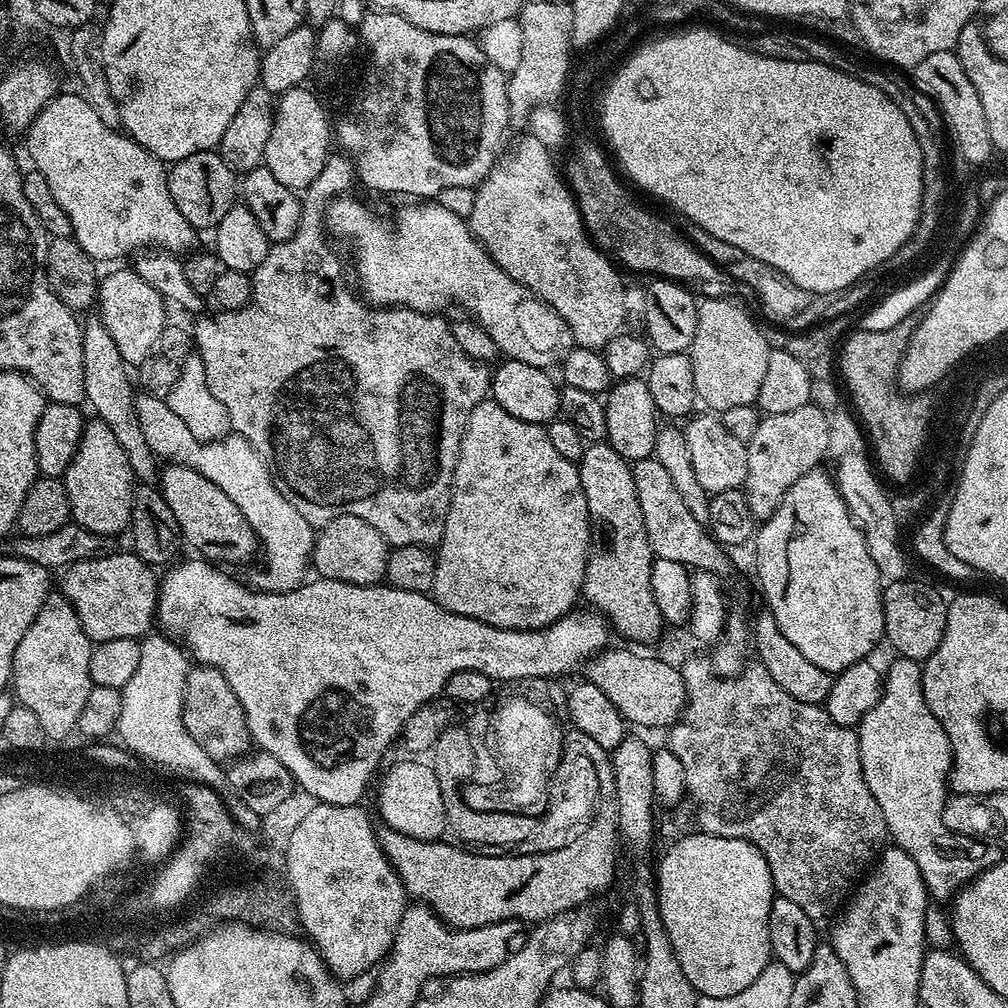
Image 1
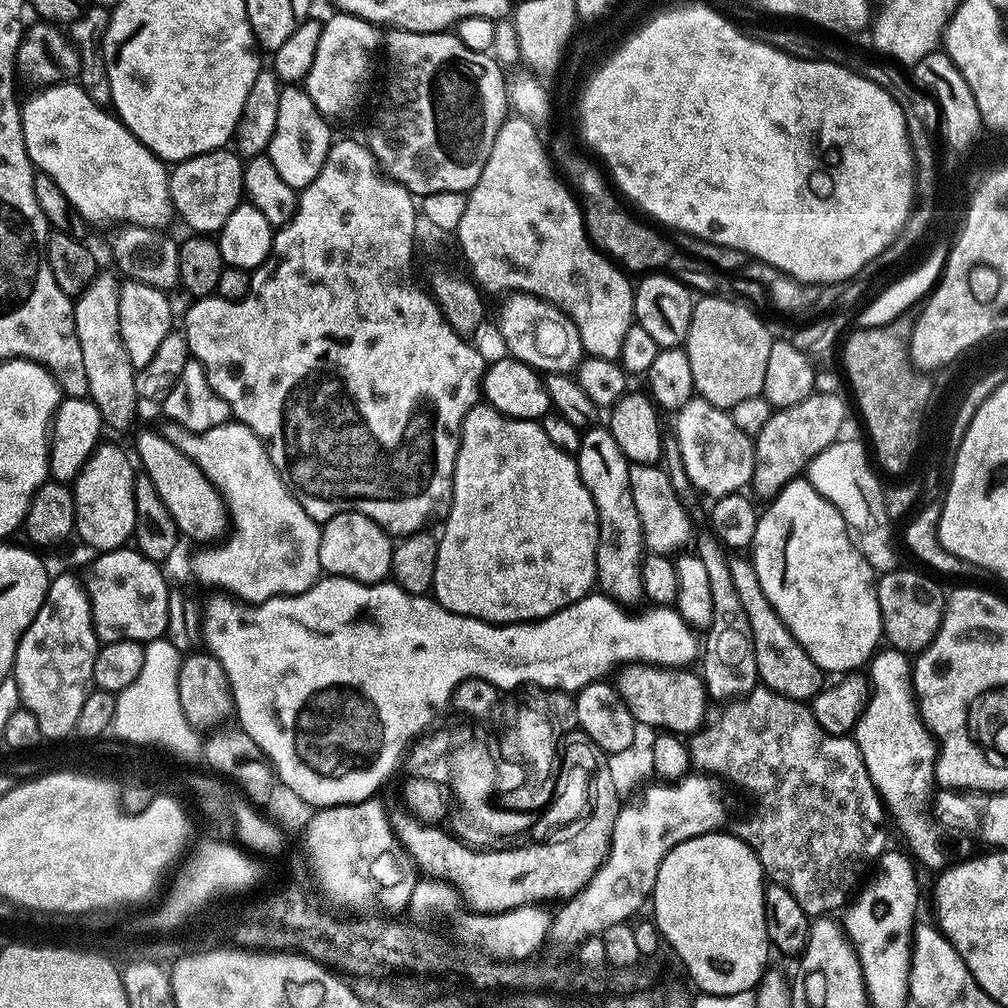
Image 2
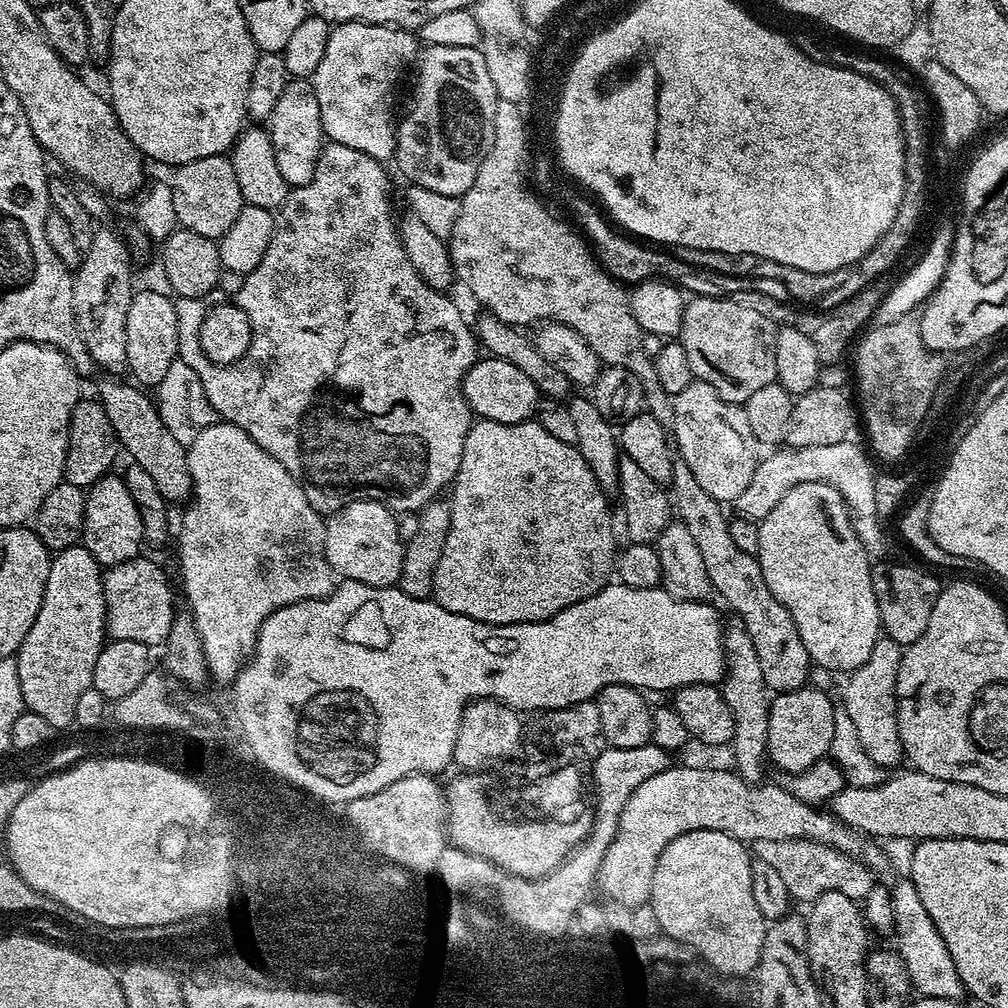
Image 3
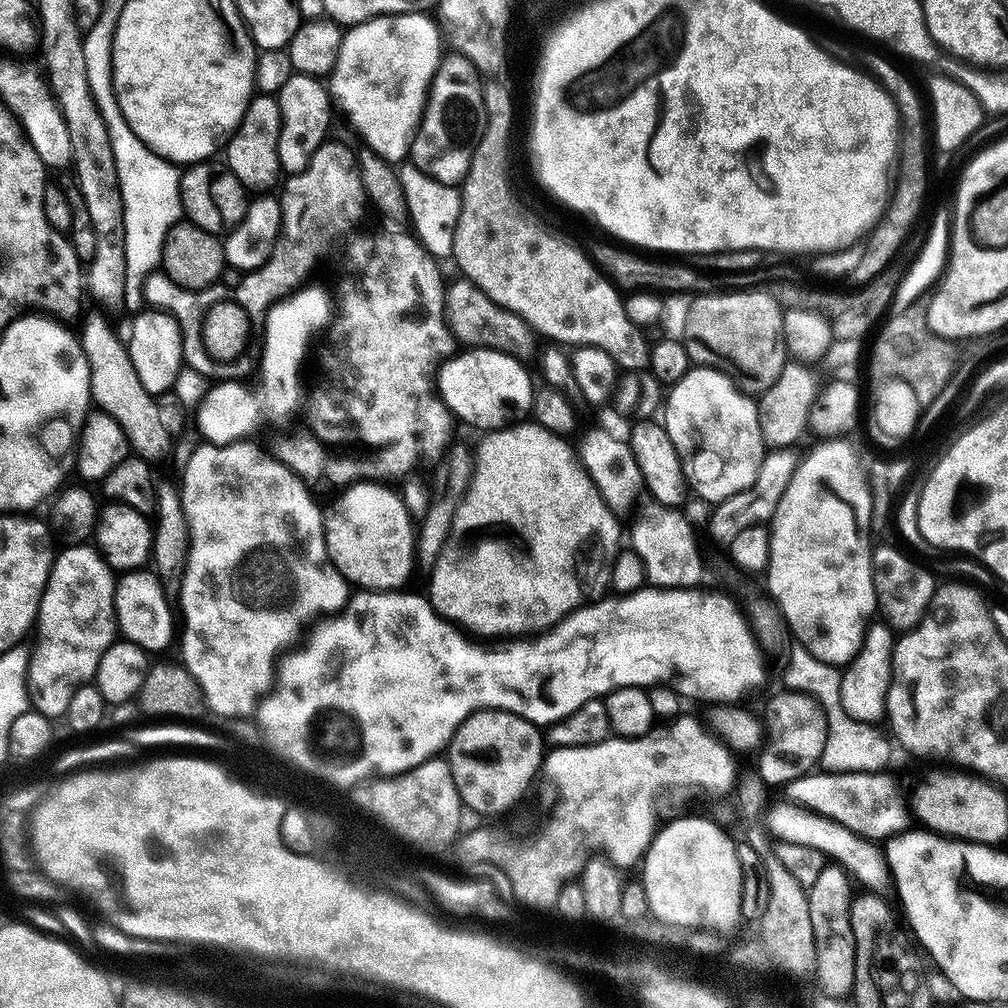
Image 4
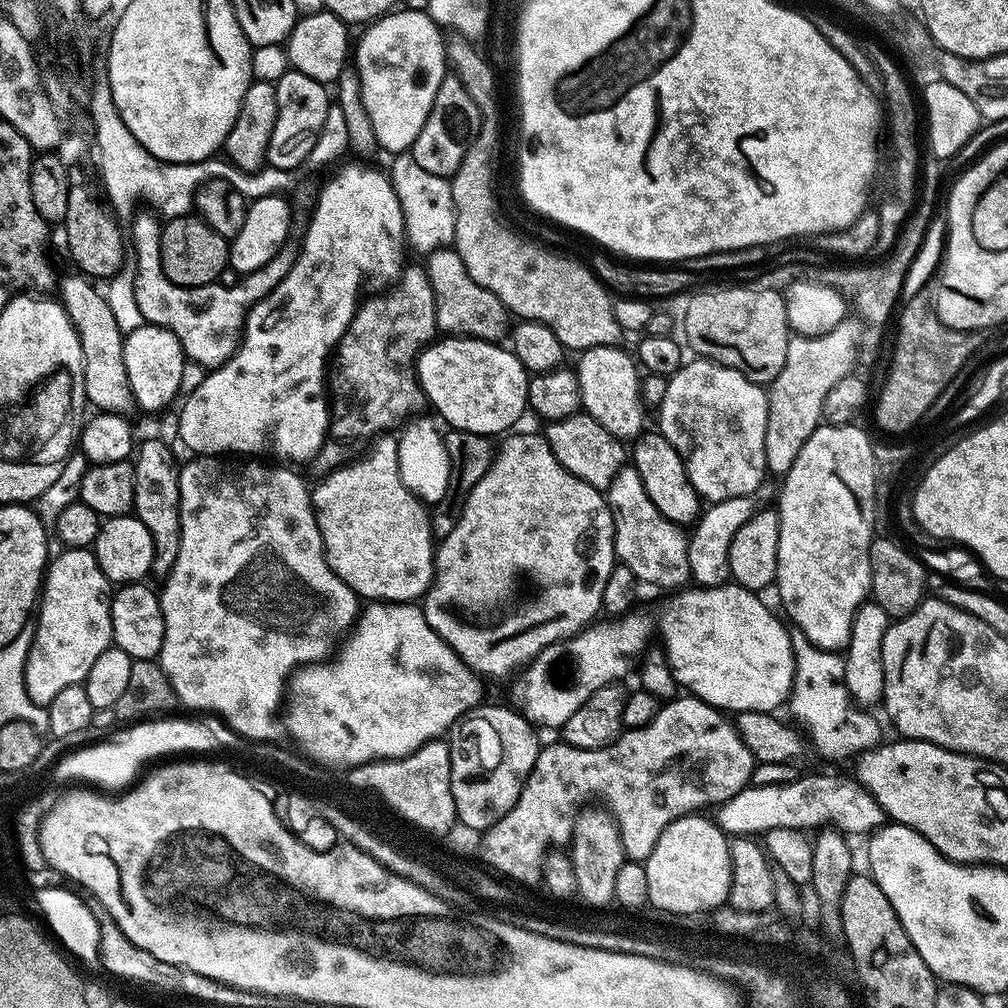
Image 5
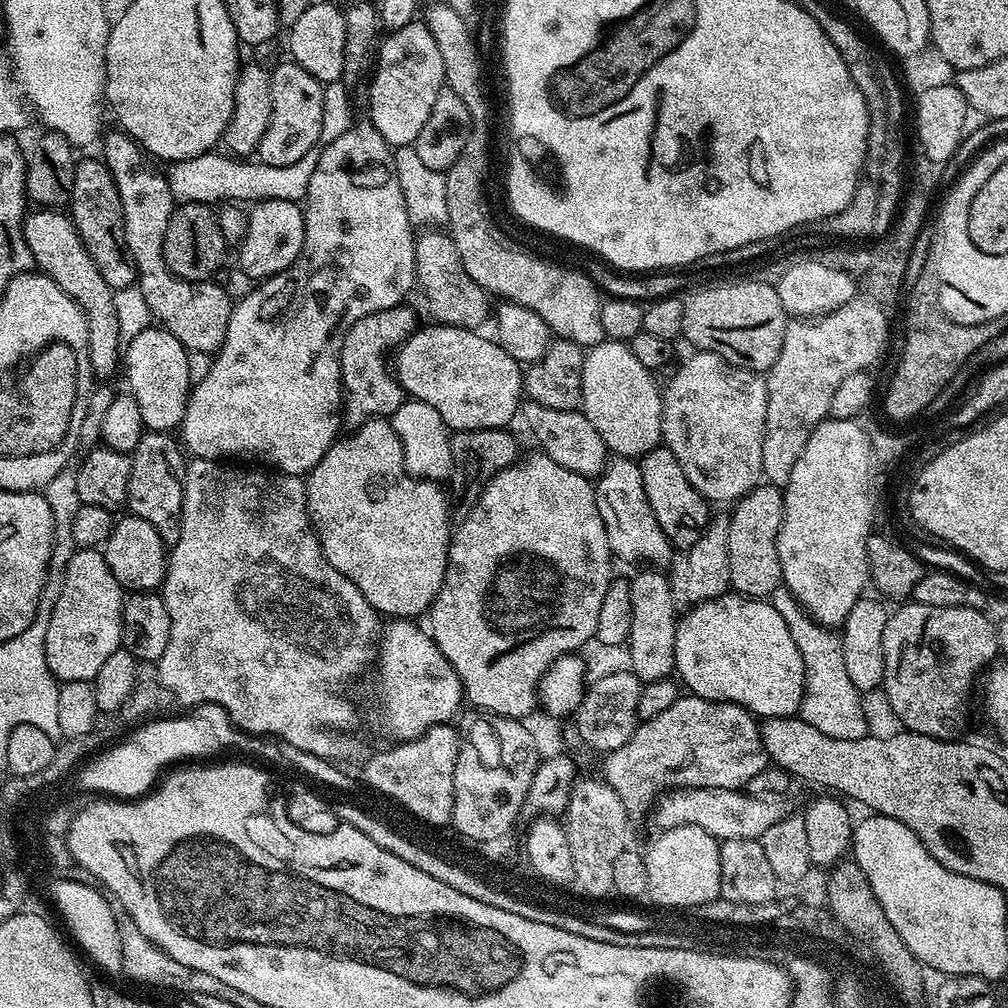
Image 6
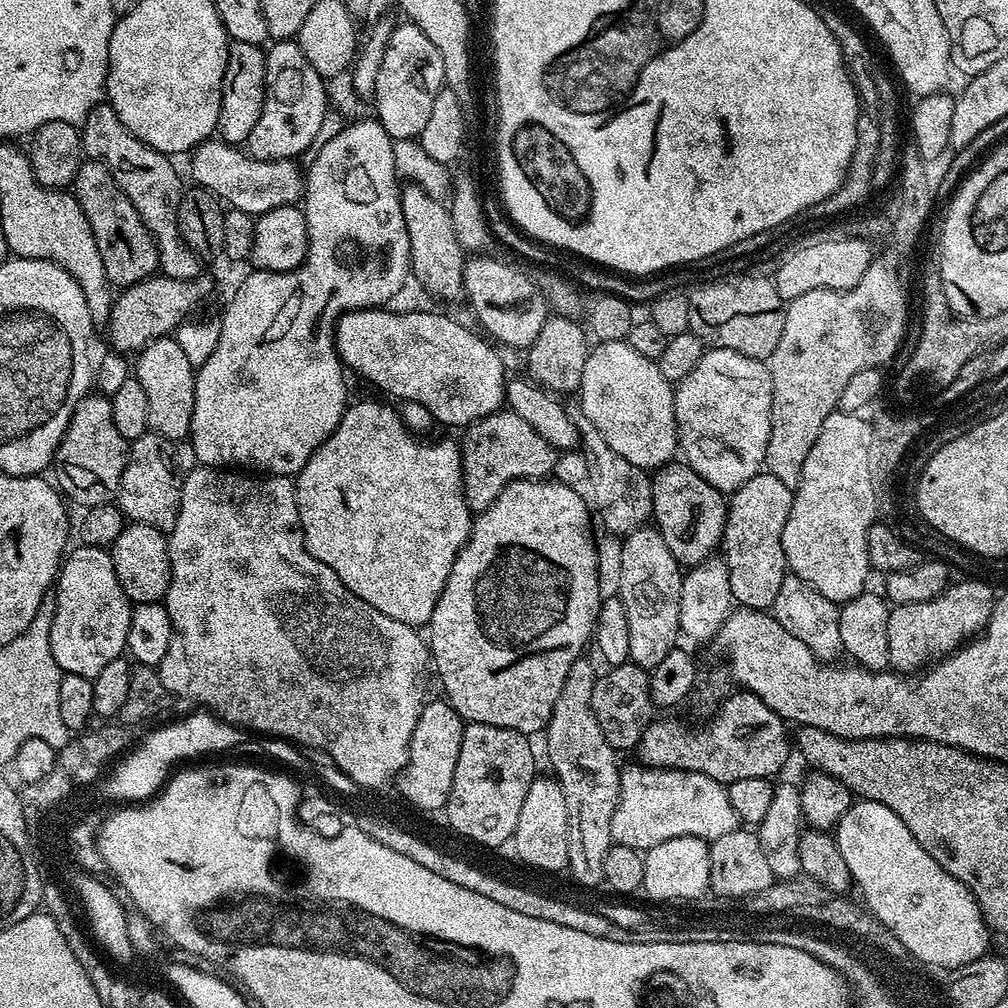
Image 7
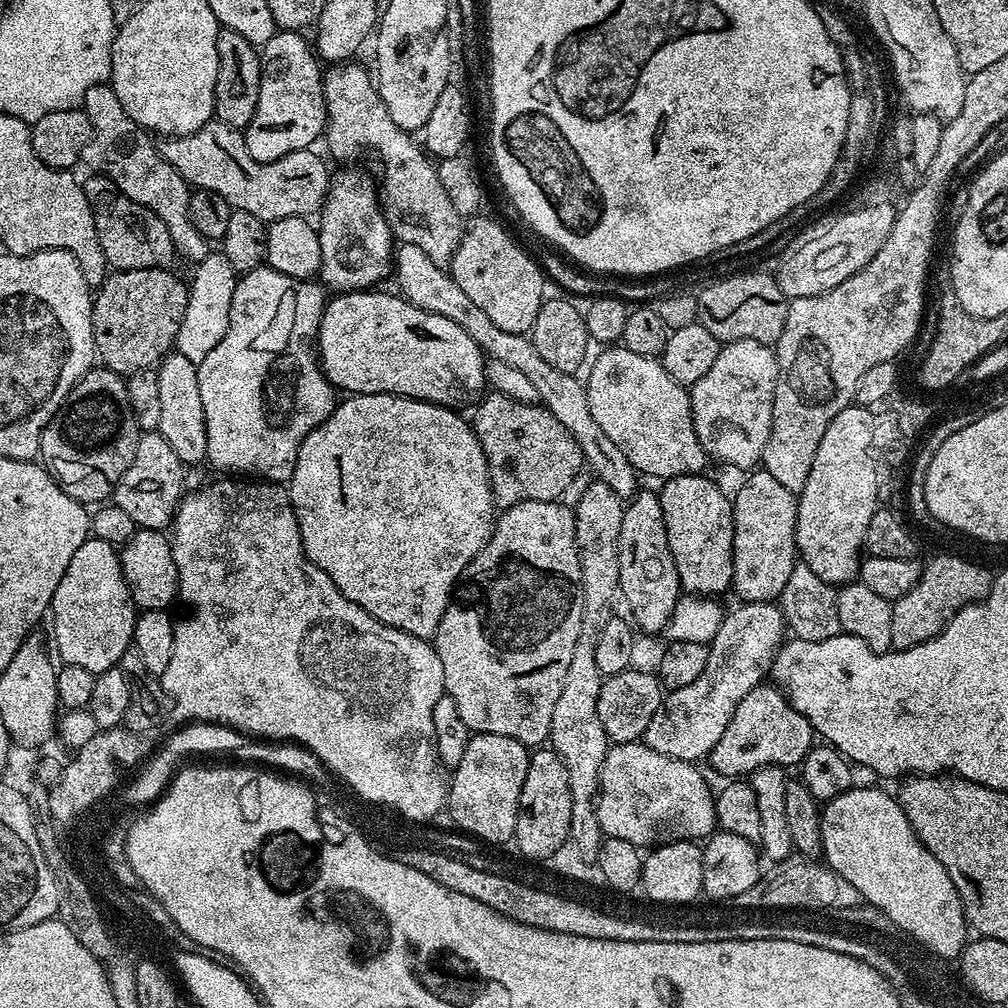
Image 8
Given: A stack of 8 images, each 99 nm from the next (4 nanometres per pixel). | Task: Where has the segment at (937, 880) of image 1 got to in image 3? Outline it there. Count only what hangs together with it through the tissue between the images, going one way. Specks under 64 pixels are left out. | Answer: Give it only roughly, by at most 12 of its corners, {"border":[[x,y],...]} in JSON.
{"border":[[881,638],[847,677],[842,706],[866,754],[904,756],[896,717],[902,646]]}

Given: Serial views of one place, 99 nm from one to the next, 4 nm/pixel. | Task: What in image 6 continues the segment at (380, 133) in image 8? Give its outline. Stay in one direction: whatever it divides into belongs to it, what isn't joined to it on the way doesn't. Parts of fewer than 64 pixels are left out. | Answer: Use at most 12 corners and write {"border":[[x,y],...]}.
{"border":[[447,231],[416,236],[414,262],[435,323],[483,329],[489,293]]}

